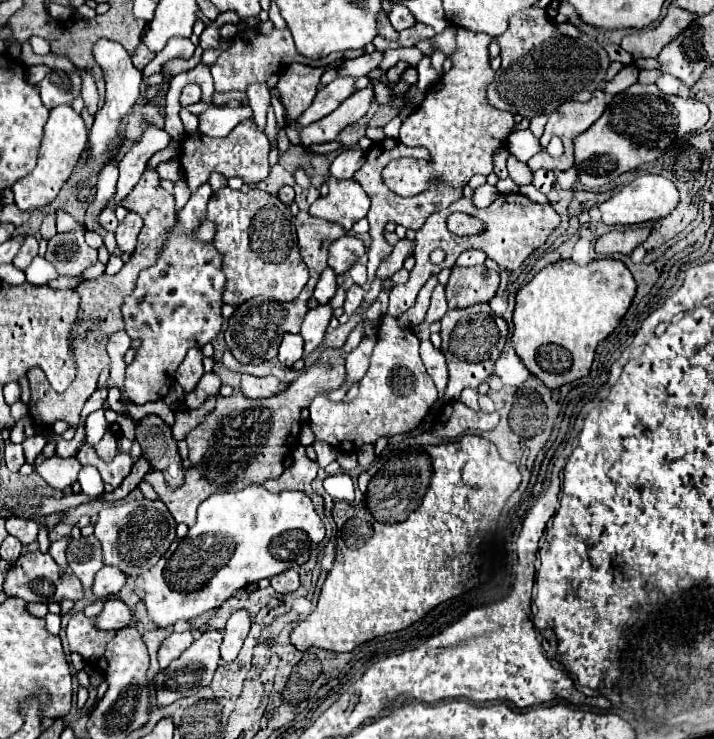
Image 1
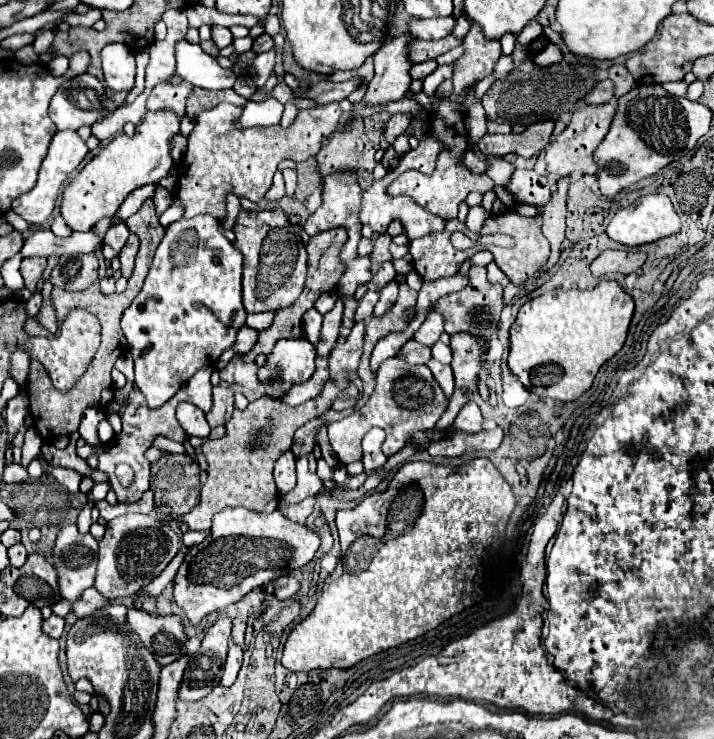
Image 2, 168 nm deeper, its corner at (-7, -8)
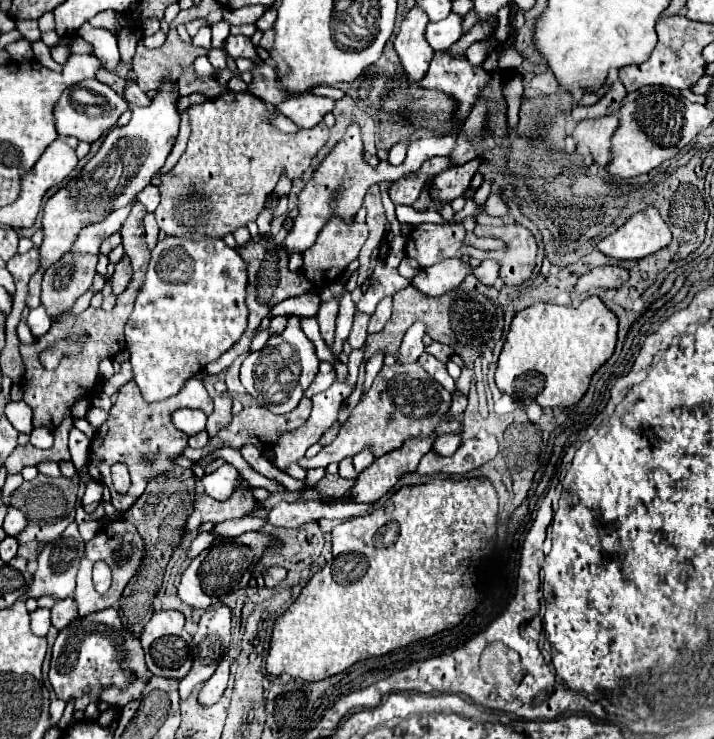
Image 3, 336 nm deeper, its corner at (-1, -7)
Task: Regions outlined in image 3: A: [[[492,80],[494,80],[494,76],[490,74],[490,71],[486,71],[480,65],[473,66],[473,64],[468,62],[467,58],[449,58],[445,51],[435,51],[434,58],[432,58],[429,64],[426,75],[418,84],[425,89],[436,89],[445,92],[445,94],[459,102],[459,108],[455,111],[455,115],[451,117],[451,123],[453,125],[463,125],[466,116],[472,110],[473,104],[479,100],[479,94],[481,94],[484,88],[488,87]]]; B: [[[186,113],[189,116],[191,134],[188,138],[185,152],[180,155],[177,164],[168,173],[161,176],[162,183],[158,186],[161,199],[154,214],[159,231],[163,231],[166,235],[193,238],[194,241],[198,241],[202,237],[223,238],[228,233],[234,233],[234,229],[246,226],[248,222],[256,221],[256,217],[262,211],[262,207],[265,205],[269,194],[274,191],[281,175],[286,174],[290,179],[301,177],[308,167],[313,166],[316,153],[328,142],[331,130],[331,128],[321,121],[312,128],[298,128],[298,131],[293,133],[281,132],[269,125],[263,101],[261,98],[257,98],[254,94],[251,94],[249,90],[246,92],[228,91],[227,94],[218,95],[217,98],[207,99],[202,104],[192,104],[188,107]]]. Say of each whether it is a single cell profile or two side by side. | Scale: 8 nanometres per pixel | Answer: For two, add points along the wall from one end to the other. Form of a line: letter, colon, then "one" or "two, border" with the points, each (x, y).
A: one
B: one

